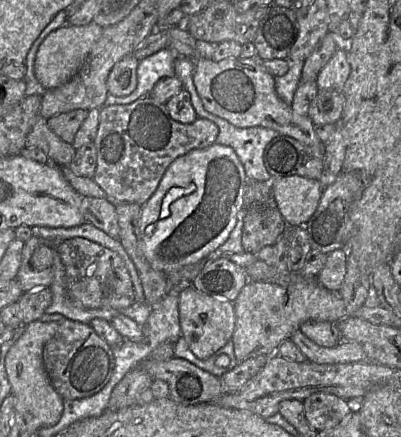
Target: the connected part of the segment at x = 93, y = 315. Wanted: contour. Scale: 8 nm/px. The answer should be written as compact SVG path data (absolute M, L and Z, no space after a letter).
M54 249L53 257L53 281L49 286L52 294L51 304L46 308L44 314L60 314L65 319L79 321L89 324L95 319L111 320L116 316L115 311L100 309L84 309L74 305L67 296L64 283L64 268L58 256L58 252Z

